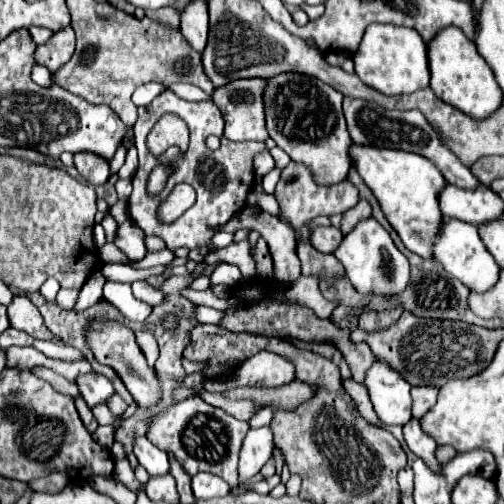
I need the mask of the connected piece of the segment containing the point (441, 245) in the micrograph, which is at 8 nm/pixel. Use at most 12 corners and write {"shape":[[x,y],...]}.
{"shape":[[446,218],[434,248],[472,292],[488,292],[500,266],[472,224]]}

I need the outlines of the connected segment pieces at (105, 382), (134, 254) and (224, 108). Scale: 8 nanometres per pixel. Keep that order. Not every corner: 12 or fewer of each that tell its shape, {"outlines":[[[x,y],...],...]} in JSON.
{"outlines":[[[86,374],[76,380],[90,408],[108,404],[116,394],[102,374]],[[118,224],[114,244],[134,262],[146,256],[144,232]],[[266,78],[214,90],[228,140],[268,138],[262,102]]]}

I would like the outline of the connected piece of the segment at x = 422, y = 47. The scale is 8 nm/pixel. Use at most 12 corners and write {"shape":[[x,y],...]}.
{"shape":[[370,24],[354,54],[370,88],[400,96],[430,82],[428,48],[404,26]]}

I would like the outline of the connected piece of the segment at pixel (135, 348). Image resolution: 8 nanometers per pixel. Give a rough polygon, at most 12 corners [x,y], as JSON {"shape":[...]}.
{"shape":[[116,322],[86,330],[96,360],[116,370],[140,406],[158,402],[154,368],[132,330]]}

